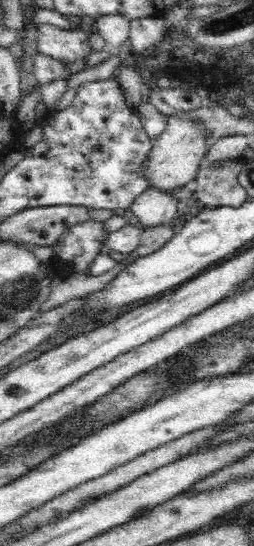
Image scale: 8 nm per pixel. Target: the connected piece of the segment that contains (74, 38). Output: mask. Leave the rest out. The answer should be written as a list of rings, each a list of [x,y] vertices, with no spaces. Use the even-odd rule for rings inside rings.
[[[52,25],[40,26],[37,48],[38,52],[64,64],[84,59],[93,52],[86,34]]]

